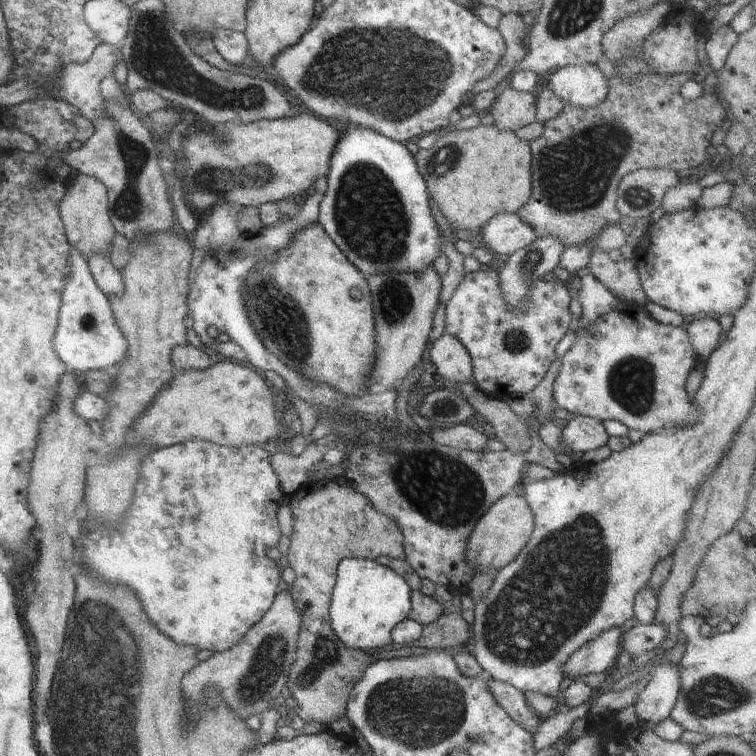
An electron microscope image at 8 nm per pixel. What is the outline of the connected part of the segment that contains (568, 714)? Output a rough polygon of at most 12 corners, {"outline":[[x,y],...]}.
{"outline":[[590,704],[561,708],[542,719],[533,734],[537,751],[561,740]]}

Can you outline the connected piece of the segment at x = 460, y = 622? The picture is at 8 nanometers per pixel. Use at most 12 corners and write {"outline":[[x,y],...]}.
{"outline":[[449,609],[404,647],[470,645],[471,627]]}

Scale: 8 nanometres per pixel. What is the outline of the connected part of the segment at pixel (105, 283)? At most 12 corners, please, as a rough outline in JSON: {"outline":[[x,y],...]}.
{"outline":[[107,256],[87,262],[94,282],[106,297],[122,296],[121,273]]}

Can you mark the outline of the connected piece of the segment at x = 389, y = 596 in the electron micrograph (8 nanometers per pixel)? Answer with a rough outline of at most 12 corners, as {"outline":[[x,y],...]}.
{"outline":[[374,559],[339,562],[329,617],[348,648],[393,647],[412,589]]}

